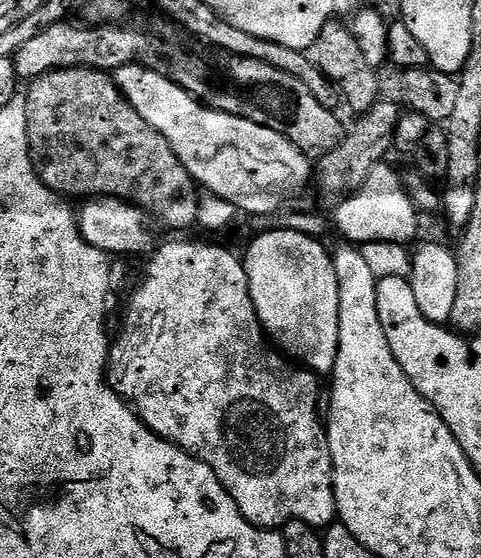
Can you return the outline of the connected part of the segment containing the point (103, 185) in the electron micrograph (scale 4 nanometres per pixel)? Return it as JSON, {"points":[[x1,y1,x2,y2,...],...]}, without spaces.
{"points":[[64,67,49,71,28,84,27,121,29,122,29,150,36,160,41,180,62,197,108,197,123,199,148,209,169,227,181,231,198,222,202,200,197,197,198,184,193,182,189,170,179,161,175,149,125,99,116,78,105,69,96,67]]}

